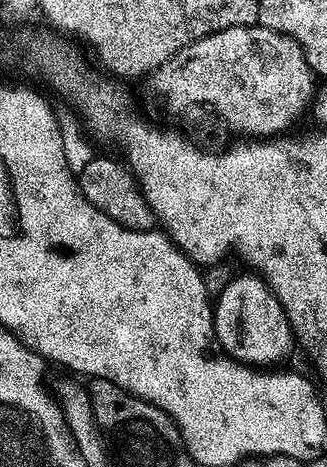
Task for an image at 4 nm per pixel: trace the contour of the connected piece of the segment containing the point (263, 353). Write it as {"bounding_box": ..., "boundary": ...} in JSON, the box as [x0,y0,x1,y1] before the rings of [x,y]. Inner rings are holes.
{"bounding_box":[212,271,296,367],"boundary":[[[245,271],[239,277],[234,277],[222,290],[218,297],[213,298],[212,308],[214,311],[214,340],[217,348],[221,349],[225,356],[233,361],[241,361],[242,364],[251,367],[274,367],[290,353],[290,348],[296,345],[296,336],[290,329],[290,320],[286,317],[284,307],[276,299],[276,295],[270,290],[269,285],[262,280],[261,276],[253,272]]]}

